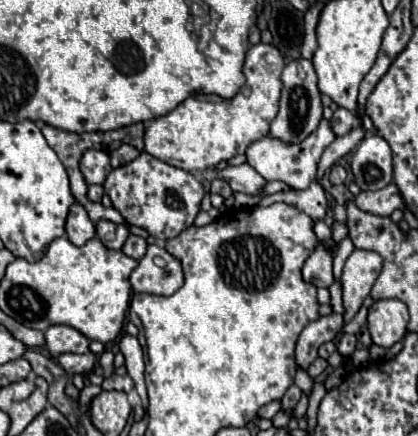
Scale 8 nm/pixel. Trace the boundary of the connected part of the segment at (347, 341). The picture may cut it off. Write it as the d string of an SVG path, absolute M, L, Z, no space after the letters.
M344 333L342 339L340 339L340 343L338 343L338 351L340 351L342 355L352 355L354 349L356 349L356 335Z

